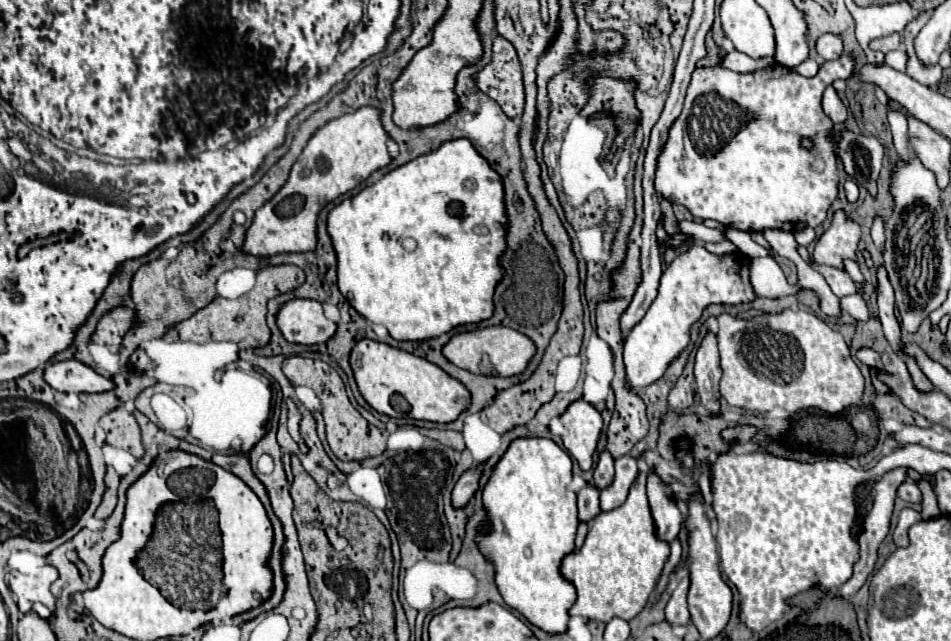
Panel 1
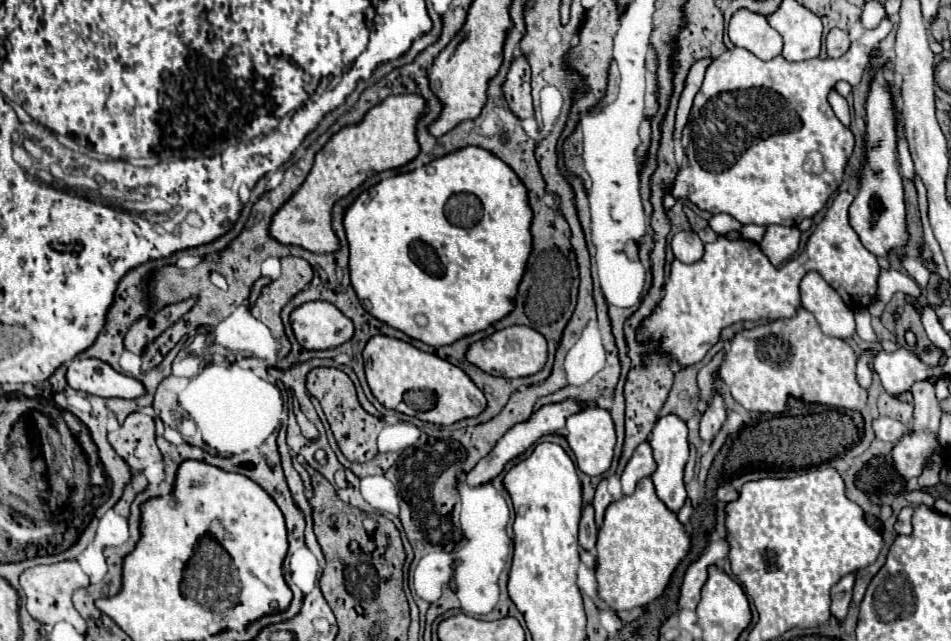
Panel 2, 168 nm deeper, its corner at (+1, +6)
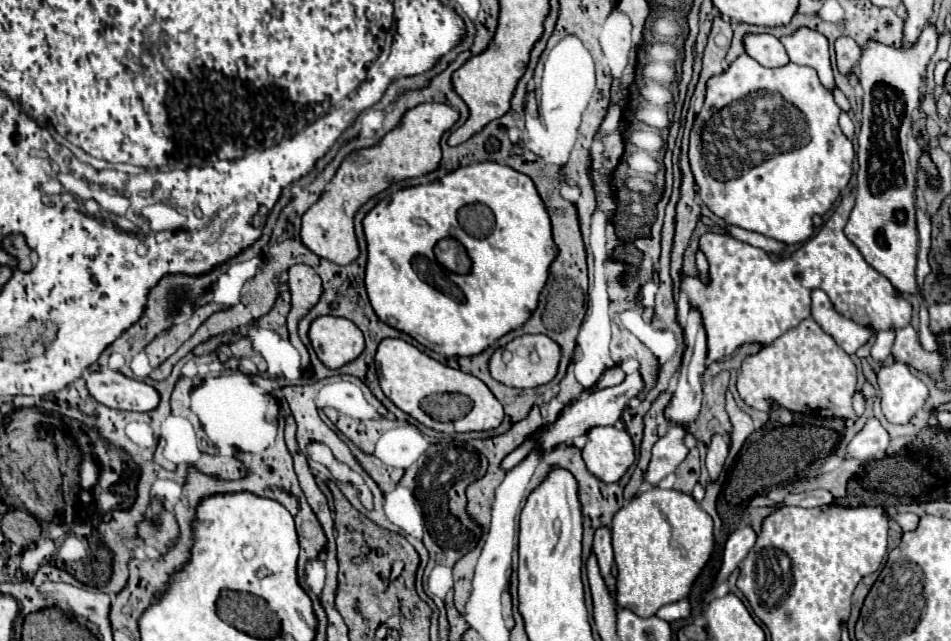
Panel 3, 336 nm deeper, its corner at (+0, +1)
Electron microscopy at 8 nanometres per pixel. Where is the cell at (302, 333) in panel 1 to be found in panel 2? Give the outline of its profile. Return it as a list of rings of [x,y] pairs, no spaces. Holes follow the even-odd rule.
[[[305,302],[301,306],[297,306],[291,316],[291,328],[295,332],[295,338],[297,342],[307,348],[307,350],[327,350],[327,348],[335,348],[343,342],[347,342],[351,336],[353,336],[353,322],[343,316],[333,304],[329,302]]]

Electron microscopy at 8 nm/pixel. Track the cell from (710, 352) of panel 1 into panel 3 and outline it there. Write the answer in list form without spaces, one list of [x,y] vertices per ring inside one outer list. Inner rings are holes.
[[[716,435],[712,439],[712,443],[708,445],[708,453],[706,453],[706,469],[712,475],[712,481],[718,481],[722,469],[724,469],[724,461],[728,457],[728,445],[726,439]]]

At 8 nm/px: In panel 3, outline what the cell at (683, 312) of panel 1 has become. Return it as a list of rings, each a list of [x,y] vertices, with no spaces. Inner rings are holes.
[[[844,195],[840,205],[836,207],[834,215],[828,219],[828,223],[822,225],[822,229],[818,233],[812,235],[810,241],[806,241],[792,255],[778,257],[778,259],[772,259],[764,249],[752,247],[750,243],[738,241],[730,235],[706,233],[700,237],[700,247],[704,247],[704,253],[708,255],[712,283],[708,287],[704,287],[702,281],[694,279],[694,277],[684,277],[684,283],[686,283],[690,305],[700,305],[700,311],[704,317],[704,327],[708,329],[708,359],[710,361],[732,355],[744,343],[758,343],[762,347],[774,343],[782,333],[786,333],[788,329],[796,327],[800,321],[810,317],[810,293],[814,289],[826,291],[834,309],[840,315],[844,315],[846,319],[852,319],[864,327],[870,327],[874,331],[896,331],[896,329],[910,325],[910,319],[912,319],[910,301],[904,299],[884,275],[880,275],[876,269],[872,269],[864,261],[862,253],[844,237],[844,225],[850,217],[852,207],[854,207],[854,197]]]

